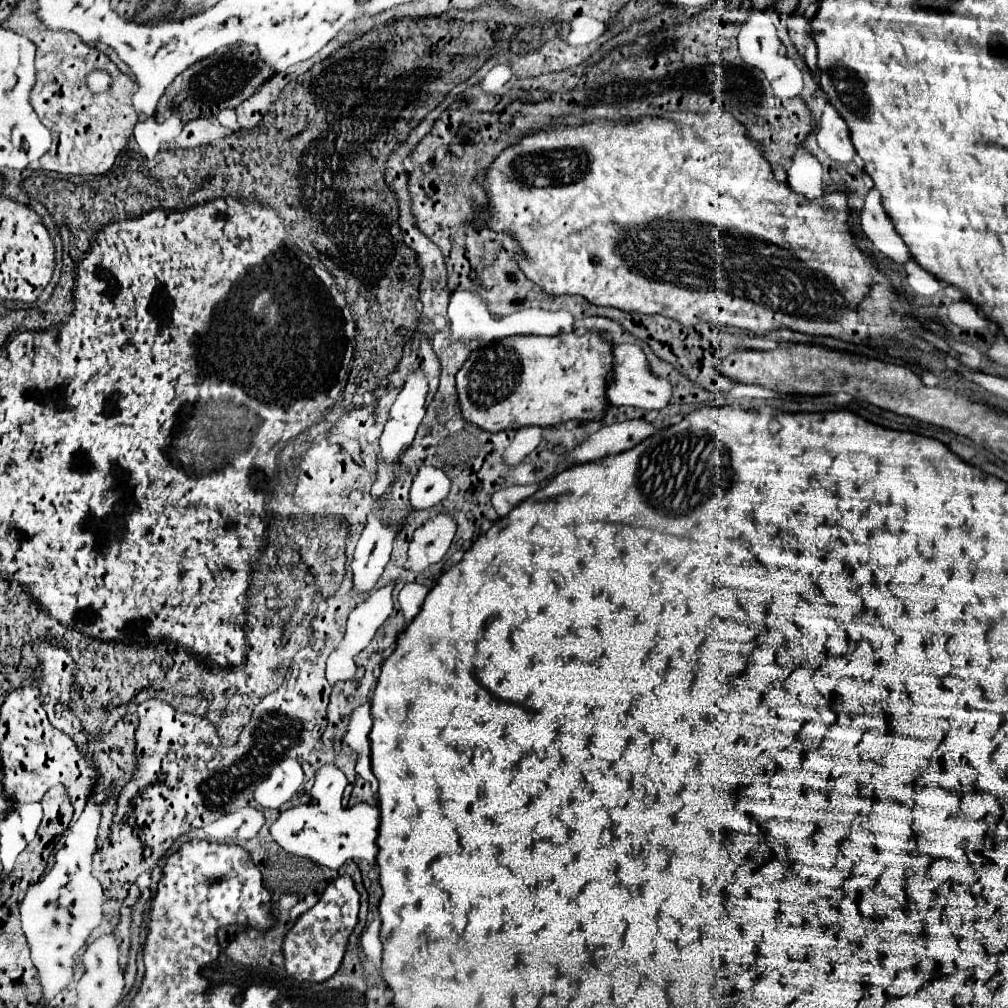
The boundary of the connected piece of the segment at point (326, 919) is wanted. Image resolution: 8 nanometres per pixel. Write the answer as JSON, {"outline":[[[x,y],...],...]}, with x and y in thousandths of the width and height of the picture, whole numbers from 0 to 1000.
{"outline":[[[336,869],[330,873],[318,893],[299,907],[291,921],[281,931],[281,948],[285,956],[285,964],[293,972],[307,972],[307,974],[320,974],[328,970],[342,946],[344,933],[354,917],[354,905],[356,905],[356,885],[350,879],[348,869]]]}

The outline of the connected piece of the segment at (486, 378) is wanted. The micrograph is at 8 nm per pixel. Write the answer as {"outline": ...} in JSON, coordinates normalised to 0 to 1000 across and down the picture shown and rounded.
{"outline":[[[559,331],[559,333],[503,333],[469,347],[453,369],[453,395],[463,419],[483,429],[513,427],[517,423],[551,423],[563,417],[594,417],[602,403],[600,379],[606,367],[606,341],[594,331]]]}

